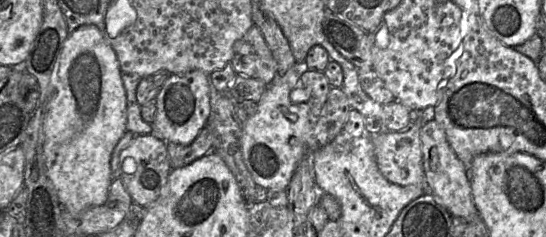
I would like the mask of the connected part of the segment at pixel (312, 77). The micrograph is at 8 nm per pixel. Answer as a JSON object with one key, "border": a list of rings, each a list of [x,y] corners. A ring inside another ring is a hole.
{"border":[[[306,70],[301,75],[302,89],[292,91],[294,103],[306,102],[314,118],[319,119],[327,105],[332,86],[324,73]]]}

